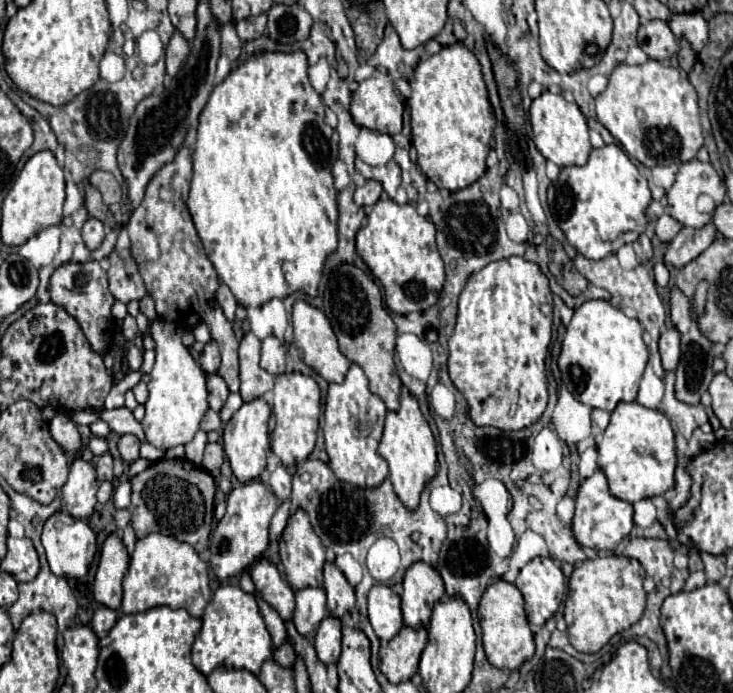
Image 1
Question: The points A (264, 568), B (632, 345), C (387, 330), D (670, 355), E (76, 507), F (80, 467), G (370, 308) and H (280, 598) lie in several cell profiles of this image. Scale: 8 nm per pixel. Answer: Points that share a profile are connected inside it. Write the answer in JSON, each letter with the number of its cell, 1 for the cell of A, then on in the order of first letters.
{"A":1,"B":2,"C":3,"D":4,"E":5,"F":5,"G":3,"H":1}

